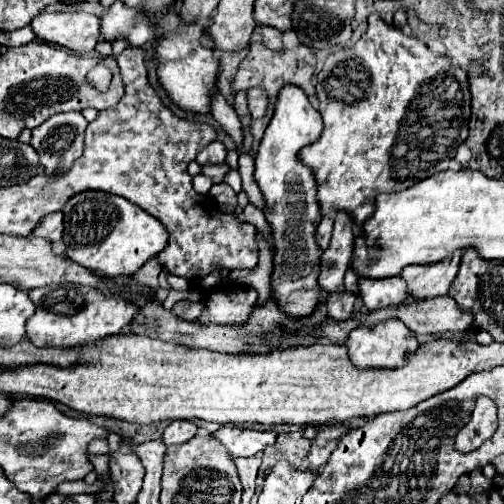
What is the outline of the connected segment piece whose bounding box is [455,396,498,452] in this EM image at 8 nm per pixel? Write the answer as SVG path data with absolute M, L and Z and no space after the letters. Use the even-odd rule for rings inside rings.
M487 396L478 397L471 420L455 436L455 448L459 452L471 452L471 450L479 448L487 438L493 436L497 426L495 402L491 402L491 398Z

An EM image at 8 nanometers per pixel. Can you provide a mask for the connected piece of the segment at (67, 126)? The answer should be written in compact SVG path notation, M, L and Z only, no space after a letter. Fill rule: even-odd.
M81 112L55 114L33 130L31 146L37 150L47 176L67 172L83 154L87 120Z

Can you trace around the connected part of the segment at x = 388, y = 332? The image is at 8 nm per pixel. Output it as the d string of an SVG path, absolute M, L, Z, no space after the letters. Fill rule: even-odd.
M397 318L379 322L373 328L355 328L355 330L349 332L349 340L347 340L349 358L359 368L395 368L395 366L403 366L403 362L407 362L407 354L411 354L411 350L417 350L419 346L421 344L415 338L415 334Z

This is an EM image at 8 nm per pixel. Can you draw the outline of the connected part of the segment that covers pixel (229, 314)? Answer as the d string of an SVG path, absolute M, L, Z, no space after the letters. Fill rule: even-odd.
M231 286L231 292L225 294L225 288L219 292L205 294L203 302L207 304L207 310L201 314L199 322L221 322L221 324L241 324L247 322L247 316L251 312L251 306L257 302L257 292L253 288L245 286Z

